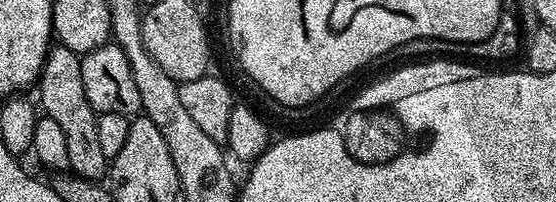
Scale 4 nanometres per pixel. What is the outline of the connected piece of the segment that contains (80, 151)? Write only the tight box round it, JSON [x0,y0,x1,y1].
[37,44,109,182]

